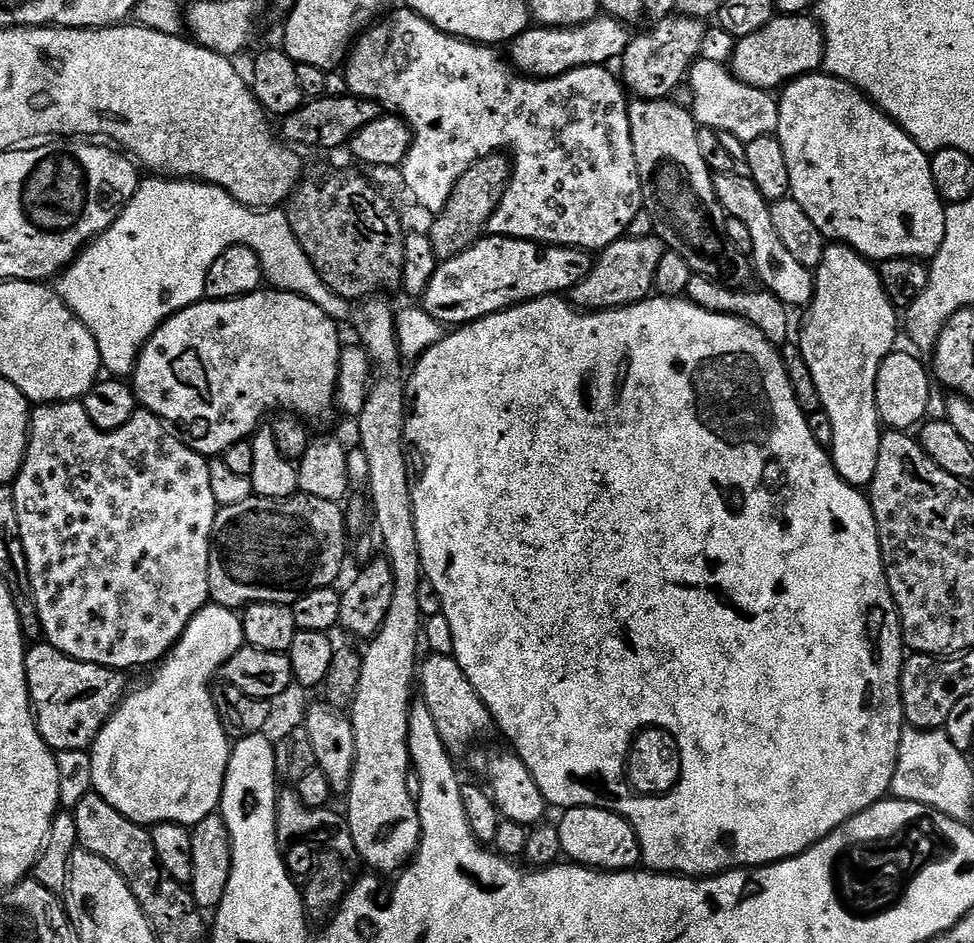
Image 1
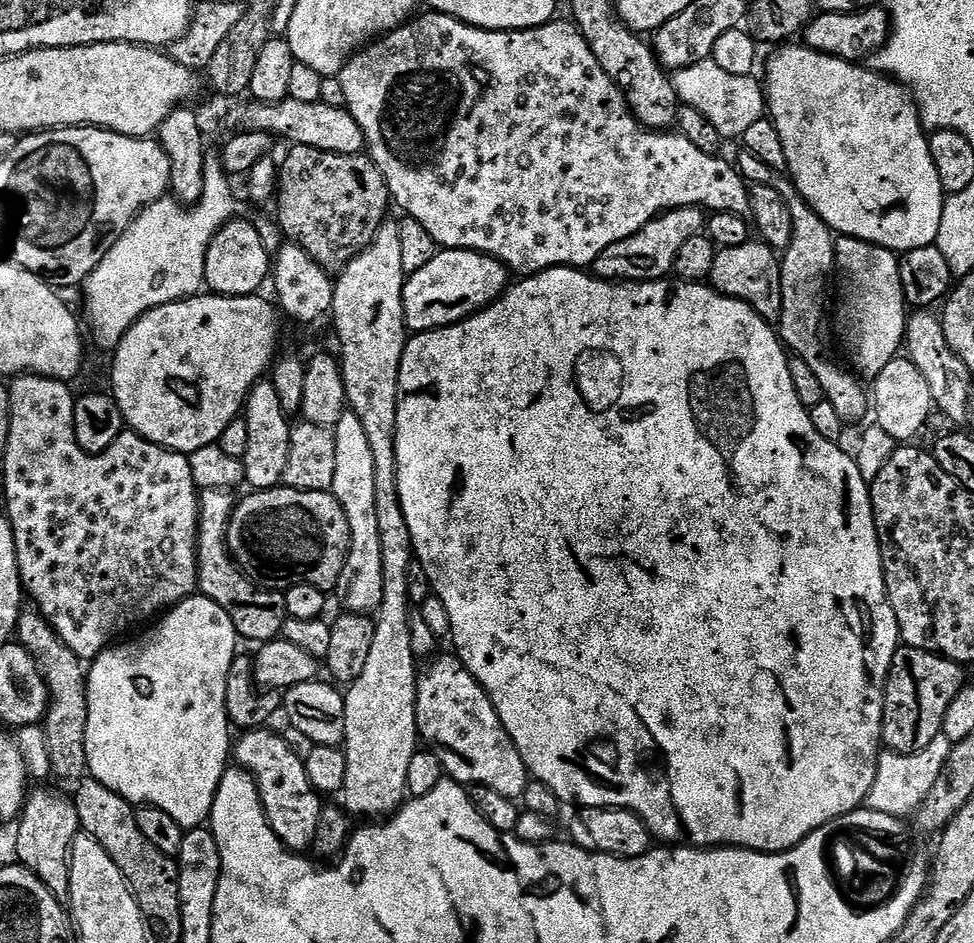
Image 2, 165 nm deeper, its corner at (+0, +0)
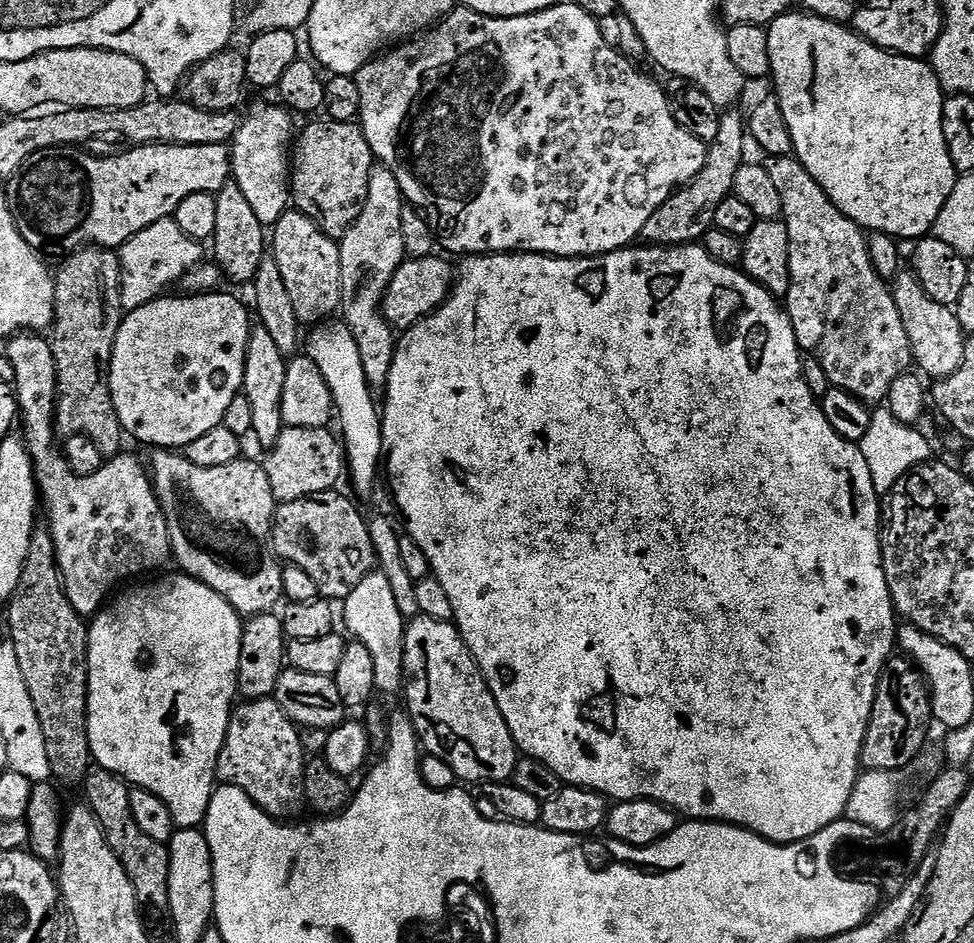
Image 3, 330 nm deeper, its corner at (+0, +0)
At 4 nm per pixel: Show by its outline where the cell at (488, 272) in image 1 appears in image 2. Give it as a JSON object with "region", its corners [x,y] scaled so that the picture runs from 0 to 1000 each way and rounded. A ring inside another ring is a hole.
{"region":[[[457,263],[449,266],[446,274],[441,274],[441,278],[437,278],[437,282],[433,282],[433,286],[422,290],[415,298],[415,343],[420,353],[426,354],[429,352],[444,352],[448,348],[461,348],[463,344],[468,344],[471,339],[477,339],[480,335],[487,334],[488,331],[493,331],[501,326],[506,318],[512,318],[524,304],[523,285],[518,284],[514,276],[509,276],[505,271],[496,271],[494,267],[485,267],[482,263]]]}

